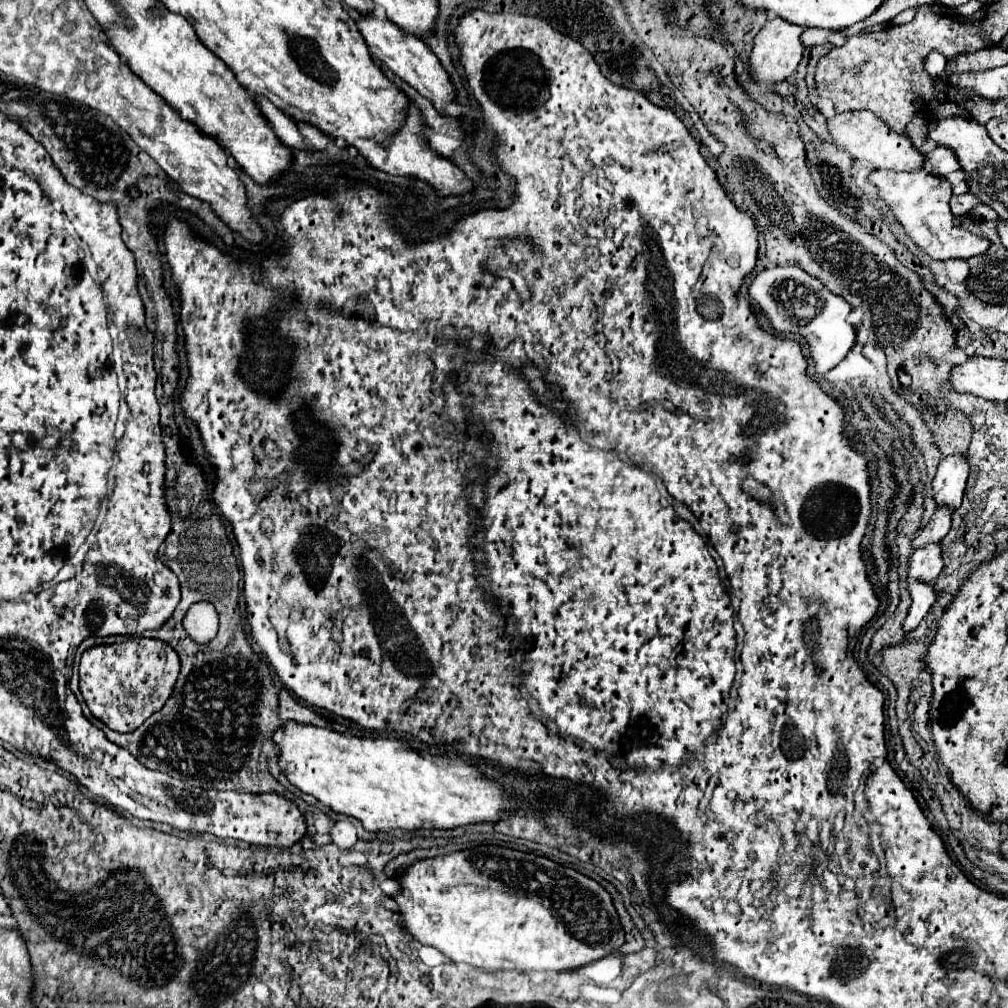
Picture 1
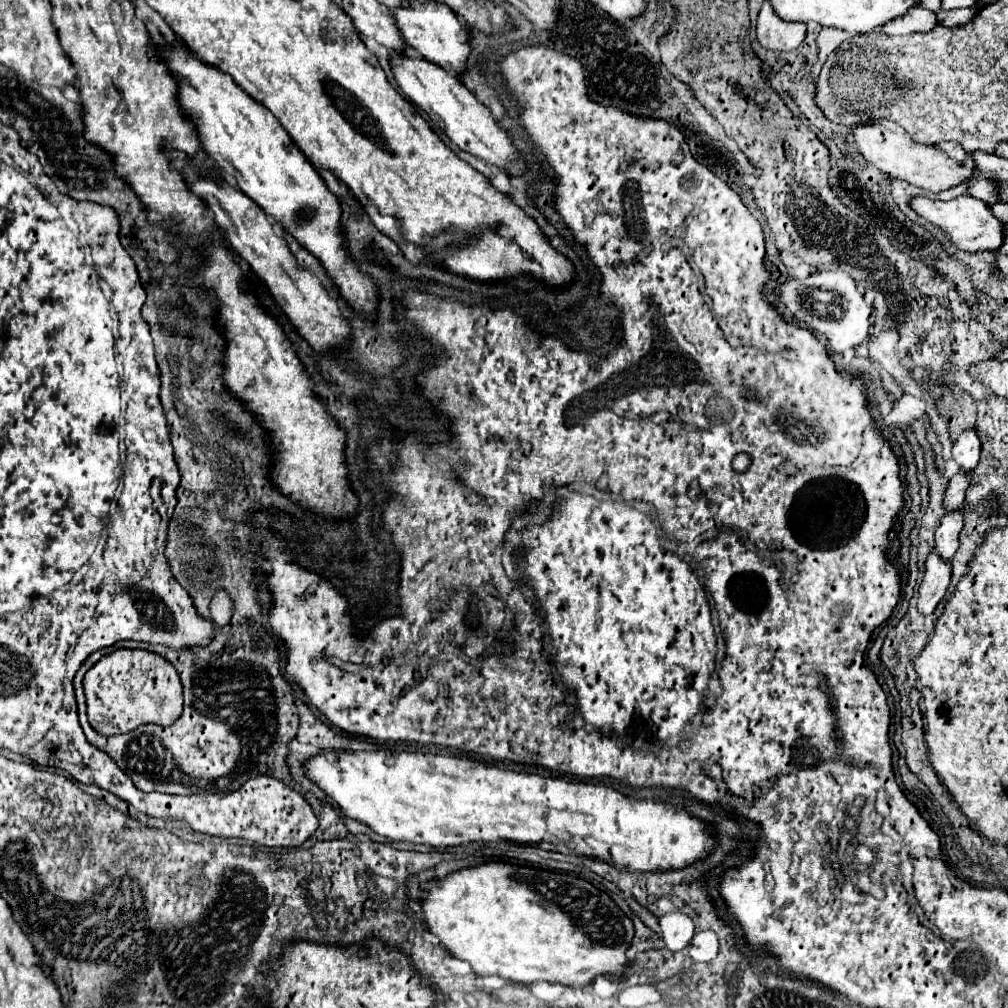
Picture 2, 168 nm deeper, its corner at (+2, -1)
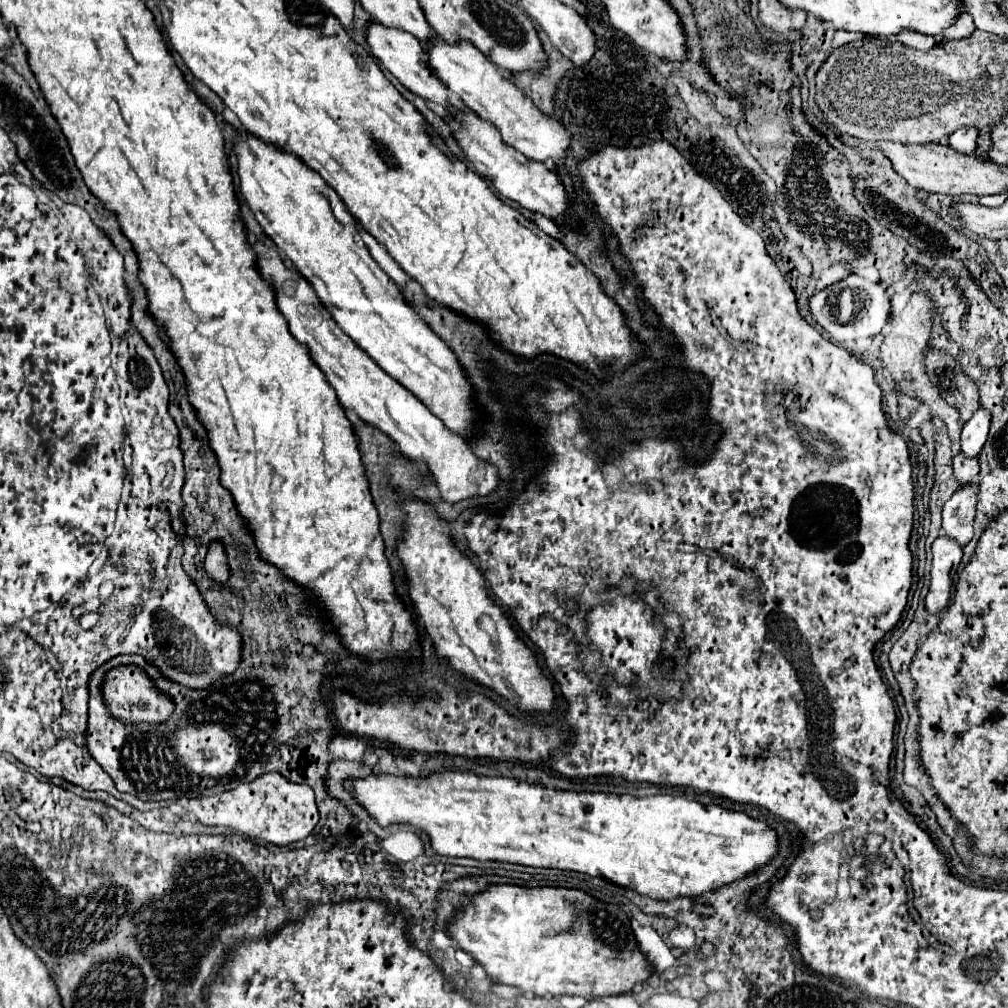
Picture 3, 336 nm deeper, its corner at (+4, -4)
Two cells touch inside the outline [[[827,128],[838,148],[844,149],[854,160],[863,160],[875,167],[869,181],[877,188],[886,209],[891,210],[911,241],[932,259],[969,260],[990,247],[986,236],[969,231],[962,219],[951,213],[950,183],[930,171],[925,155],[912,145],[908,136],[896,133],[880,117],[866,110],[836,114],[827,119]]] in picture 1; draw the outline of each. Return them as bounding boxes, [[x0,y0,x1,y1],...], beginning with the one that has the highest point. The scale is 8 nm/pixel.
[[827,110,927,172],[869,165,990,260]]

